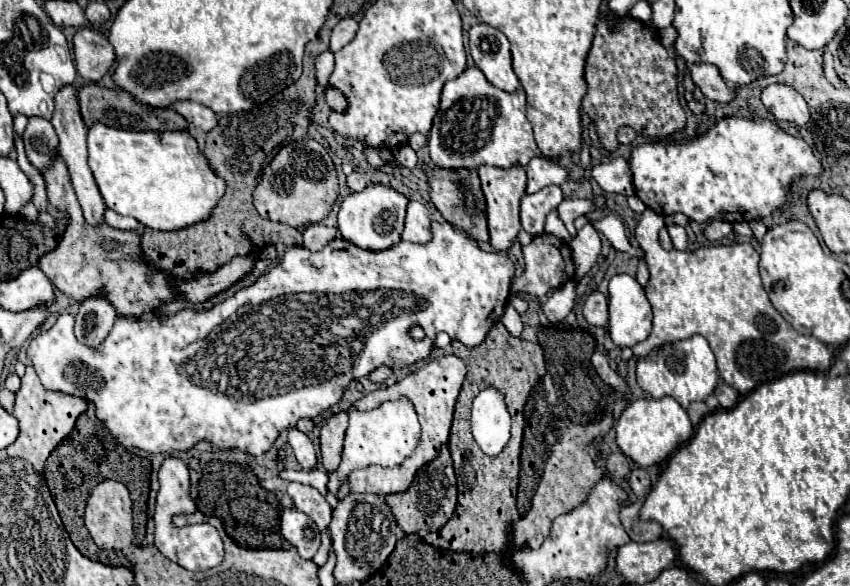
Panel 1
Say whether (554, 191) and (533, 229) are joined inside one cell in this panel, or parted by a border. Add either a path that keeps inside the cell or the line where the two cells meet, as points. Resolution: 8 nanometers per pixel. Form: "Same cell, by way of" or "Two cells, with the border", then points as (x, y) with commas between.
Same cell, by way of (540, 218), (534, 229)

